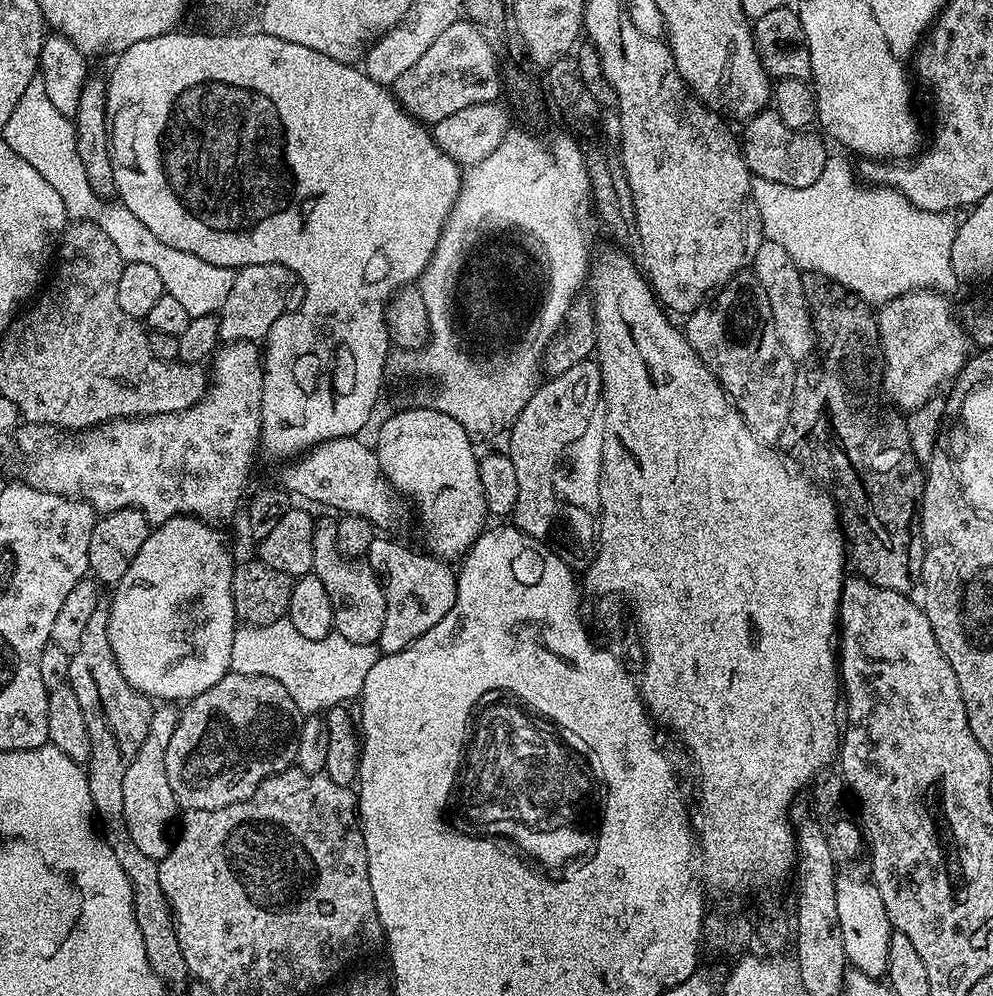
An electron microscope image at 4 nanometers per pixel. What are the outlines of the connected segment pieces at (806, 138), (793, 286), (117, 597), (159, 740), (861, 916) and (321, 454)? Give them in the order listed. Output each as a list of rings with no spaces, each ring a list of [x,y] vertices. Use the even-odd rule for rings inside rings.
[[[774,110],[758,113],[747,121],[743,128],[742,151],[748,164],[748,171],[753,176],[770,178],[770,182],[795,188],[810,186],[810,182],[818,182],[830,158],[830,151],[828,152],[827,146],[824,145],[823,135],[815,136],[812,130],[791,129]]]
[[[767,238],[762,246],[758,246],[758,254],[750,268],[762,290],[766,290],[766,298],[770,298],[770,314],[774,314],[774,330],[778,330],[778,342],[782,342],[782,347],[792,360],[803,362],[808,355],[813,355],[816,332],[812,328],[812,316],[808,312],[806,294],[802,290],[802,269],[796,265],[794,258],[790,258],[790,254],[786,254],[783,246]]]
[[[175,516],[170,518],[164,524],[157,525],[149,531],[146,542],[142,542],[142,548],[134,554],[130,566],[122,578],[111,589],[112,604],[107,605],[108,609],[108,642],[112,656],[116,659],[118,670],[122,670],[122,678],[134,686],[143,696],[151,698],[153,701],[159,700],[180,700],[187,702],[193,700],[198,694],[210,690],[214,682],[218,682],[224,676],[227,676],[232,663],[230,662],[230,650],[234,646],[234,634],[238,627],[236,611],[234,610],[234,598],[232,597],[232,569],[234,559],[228,553],[228,548],[224,545],[224,540],[220,537],[219,527],[211,523],[198,520],[194,516]]]
[[[149,735],[137,750],[136,757],[126,766],[126,774],[122,778],[122,817],[123,831],[146,854],[146,858],[159,862],[166,858],[172,848],[172,840],[168,831],[177,823],[178,805],[174,798],[174,790],[170,790],[170,782],[166,779],[164,755],[168,745],[167,735]],[[176,820],[176,821],[175,821]]]
[[[840,874],[836,878],[838,890],[838,922],[842,926],[842,946],[846,946],[846,958],[855,971],[880,980],[888,975],[890,962],[890,938],[894,931],[882,894],[878,894],[871,879],[859,880],[856,874]]]
[[[359,437],[328,439],[316,444],[303,456],[289,459],[280,472],[279,483],[291,495],[310,502],[330,506],[339,513],[364,517],[379,531],[396,534],[412,519],[409,505],[402,506],[401,497],[381,472],[375,451],[359,441]]]

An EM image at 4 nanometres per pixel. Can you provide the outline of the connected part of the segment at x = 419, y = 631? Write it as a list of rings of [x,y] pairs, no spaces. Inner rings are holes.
[[[376,534],[370,542],[366,563],[380,580],[385,594],[386,612],[378,648],[386,656],[398,654],[398,650],[406,650],[406,646],[422,638],[430,626],[438,626],[438,622],[446,618],[450,606],[454,606],[456,572],[453,565],[425,551],[419,551],[415,552],[399,544],[396,538],[384,534]]]

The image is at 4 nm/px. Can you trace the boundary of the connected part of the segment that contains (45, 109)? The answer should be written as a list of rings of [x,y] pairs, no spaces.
[[[37,78],[26,86],[22,98],[18,98],[18,106],[14,106],[14,114],[10,114],[10,122],[2,130],[2,138],[18,158],[26,158],[54,190],[58,190],[58,198],[62,198],[64,209],[68,211],[69,221],[88,220],[94,222],[114,242],[114,250],[118,250],[120,259],[133,264],[142,262],[158,274],[162,280],[165,293],[176,299],[186,309],[189,318],[194,316],[216,316],[230,294],[230,286],[234,284],[236,272],[223,264],[202,262],[192,254],[182,250],[174,250],[174,246],[166,246],[130,210],[119,202],[103,204],[101,197],[94,191],[88,181],[84,163],[78,158],[76,149],[76,125],[69,117],[58,114],[46,95],[46,88]]]

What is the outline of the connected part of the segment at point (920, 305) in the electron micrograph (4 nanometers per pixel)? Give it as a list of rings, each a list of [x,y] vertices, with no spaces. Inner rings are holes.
[[[919,288],[916,292],[907,292],[888,301],[879,309],[876,325],[880,335],[880,351],[886,361],[886,371],[882,376],[882,392],[885,397],[888,395],[897,404],[893,404],[897,409],[911,410],[931,400],[944,390],[940,388],[947,389],[955,381],[956,375],[964,369],[964,363],[968,361],[970,337],[965,332],[957,313],[956,316],[952,313],[952,304],[948,300],[951,299],[943,292]]]

